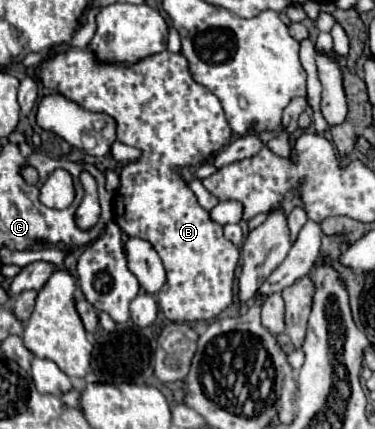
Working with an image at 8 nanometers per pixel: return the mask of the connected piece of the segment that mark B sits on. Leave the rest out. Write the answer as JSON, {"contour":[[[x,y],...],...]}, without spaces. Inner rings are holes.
{"contour":[[[67,50],[45,58],[35,68],[35,74],[45,88],[57,90],[85,110],[103,110],[115,118],[117,140],[141,150],[141,156],[135,162],[129,162],[121,168],[119,188],[113,198],[113,212],[115,222],[127,236],[149,240],[163,260],[167,280],[157,294],[157,302],[165,318],[171,322],[207,322],[219,316],[233,304],[233,282],[239,262],[239,248],[223,236],[223,226],[213,222],[209,212],[201,208],[183,176],[179,176],[177,168],[181,164],[201,164],[229,142],[231,128],[225,120],[221,102],[205,86],[199,86],[191,78],[189,64],[183,54],[173,54],[169,50],[141,58],[135,64],[99,62],[91,50]]]}

